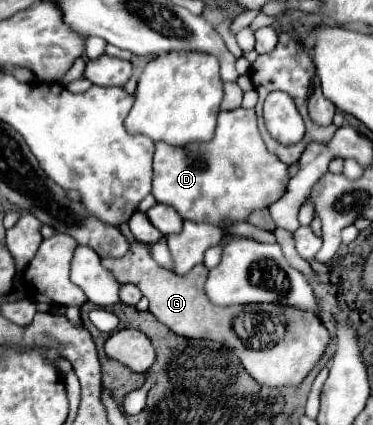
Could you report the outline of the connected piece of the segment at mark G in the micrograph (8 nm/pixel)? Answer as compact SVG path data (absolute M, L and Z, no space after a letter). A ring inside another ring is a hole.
M133 244L123 258L105 258L101 264L119 284L135 284L149 300L149 312L175 334L187 338L209 338L231 348L259 386L299 388L331 344L331 334L317 318L283 304L213 306L203 290L209 274L203 264L197 264L185 276L177 276L171 270L161 268L151 258L145 244Z

